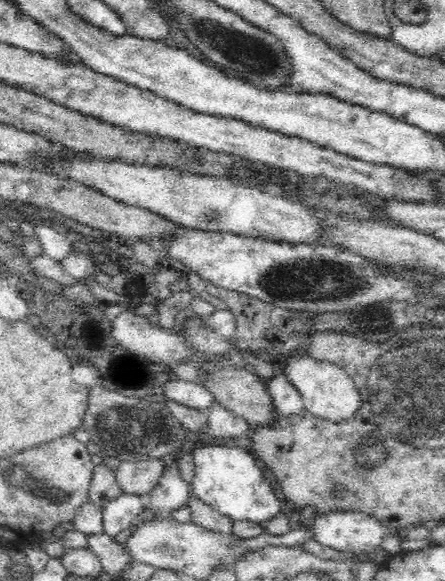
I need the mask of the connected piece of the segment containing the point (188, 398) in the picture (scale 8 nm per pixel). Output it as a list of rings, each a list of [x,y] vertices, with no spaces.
[[[176,379],[164,384],[164,388],[167,397],[170,400],[174,400],[177,405],[205,411],[209,406],[216,403],[214,395],[209,392],[204,383],[198,380],[188,382]]]

